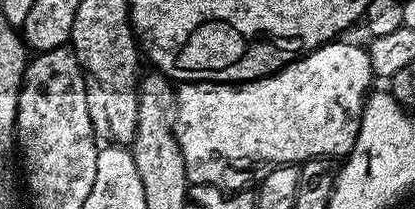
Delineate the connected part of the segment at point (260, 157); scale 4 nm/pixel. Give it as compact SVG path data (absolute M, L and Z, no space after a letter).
M336 39L328 41L327 44L319 46L312 53L307 53L295 61L278 69L265 77L258 77L255 81L244 81L242 83L216 83L214 81L200 81L198 83L183 83L175 89L175 108L173 110L173 128L175 139L181 147L181 155L185 159L187 168L187 179L191 185L216 185L222 189L242 189L245 181L239 178L239 172L247 169L250 165L263 165L262 167L274 167L277 165L299 165L305 161L311 161L314 157L331 157L334 155L339 159L346 158L355 145L355 140L361 127L363 118L363 105L367 102L369 94L372 92L373 74L369 55L362 44L354 45L347 39Z

